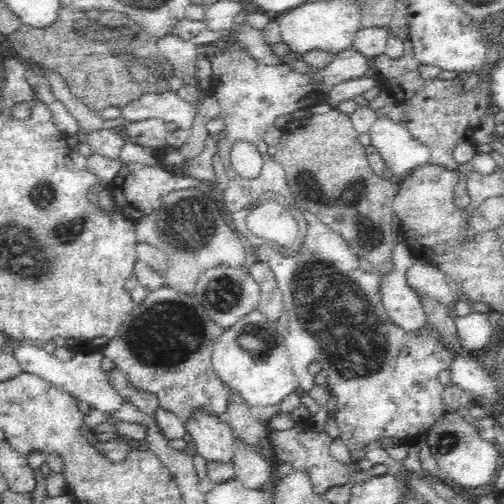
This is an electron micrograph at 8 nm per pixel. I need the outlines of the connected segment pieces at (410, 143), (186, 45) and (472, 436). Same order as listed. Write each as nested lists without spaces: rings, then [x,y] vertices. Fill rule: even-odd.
[[[386,116],[376,118],[374,126],[370,128],[372,146],[378,150],[386,166],[392,170],[394,178],[404,178],[412,170],[424,166],[432,158],[432,148],[414,140],[408,130]]]
[[[176,34],[164,36],[158,42],[158,46],[160,52],[170,60],[170,64],[178,68],[178,74],[182,74],[186,80],[192,80],[192,76],[196,74],[196,56],[200,54],[202,46],[194,42],[186,42]]]
[[[444,414],[436,420],[436,424],[426,434],[428,444],[432,448],[434,460],[438,462],[438,472],[448,484],[456,490],[460,488],[478,488],[492,482],[492,476],[498,474],[500,468],[500,446],[492,438],[484,438],[480,430],[470,424],[466,418],[458,414]]]

